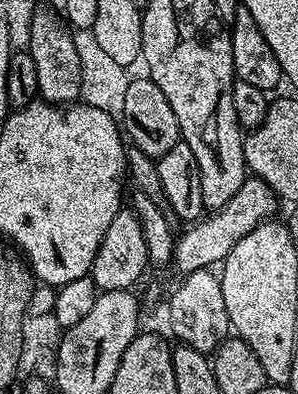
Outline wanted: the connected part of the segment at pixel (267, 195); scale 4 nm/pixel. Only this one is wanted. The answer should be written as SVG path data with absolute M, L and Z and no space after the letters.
M251 175L245 176L242 187L230 198L230 203L221 209L213 209L207 215L201 216L195 223L189 224L184 234L176 237L176 250L172 252L172 261L180 275L187 275L215 266L234 251L234 243L245 235L250 235L254 227L258 227L263 221L273 220L277 216L276 193L266 182Z

